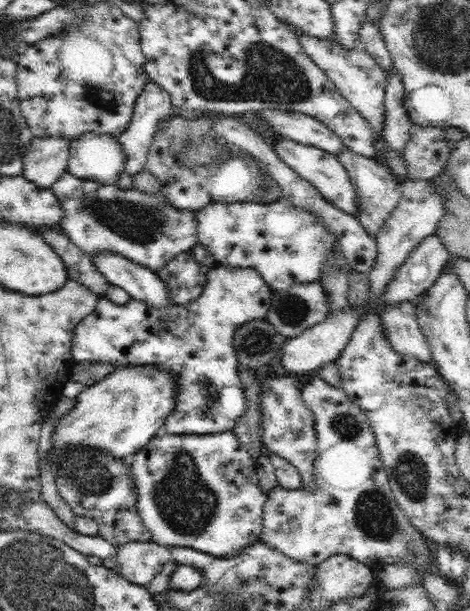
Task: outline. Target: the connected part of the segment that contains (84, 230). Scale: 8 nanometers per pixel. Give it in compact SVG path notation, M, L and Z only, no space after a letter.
M67 171L59 175L59 179L53 183L51 188L59 199L64 213L64 218L57 227L87 255L116 253L156 272L165 267L179 253L190 251L192 247L199 244L199 240L195 237L194 210L175 208L163 197L155 197L136 188L123 190L115 183L95 182L77 177Z

